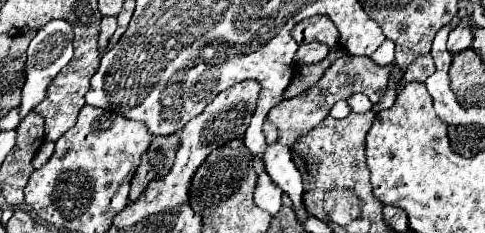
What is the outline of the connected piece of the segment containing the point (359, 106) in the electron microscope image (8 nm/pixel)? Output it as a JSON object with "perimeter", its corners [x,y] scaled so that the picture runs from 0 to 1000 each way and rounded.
{"perimeter":[[[732,399],[732,408],[724,408],[715,433],[720,433],[728,485],[757,485],[757,476],[765,476],[765,459],[769,459],[753,399]]]}

